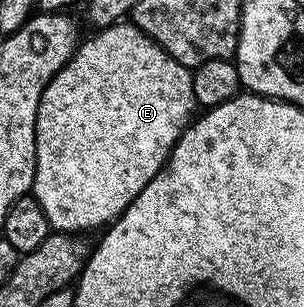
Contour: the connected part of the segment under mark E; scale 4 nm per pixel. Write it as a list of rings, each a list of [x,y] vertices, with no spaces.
[[[130,21],[114,23],[112,27],[102,28],[92,39],[84,38],[75,49],[75,56],[64,65],[45,85],[45,93],[41,93],[41,101],[37,109],[37,121],[35,122],[35,186],[33,188],[33,198],[41,205],[49,225],[59,233],[87,233],[90,227],[106,228],[115,222],[122,215],[125,208],[133,202],[157,177],[157,173],[167,163],[171,157],[171,151],[175,148],[176,141],[182,137],[192,122],[197,111],[197,104],[193,97],[193,77],[192,68],[181,65],[161,45],[154,43],[145,32],[137,29]]]

